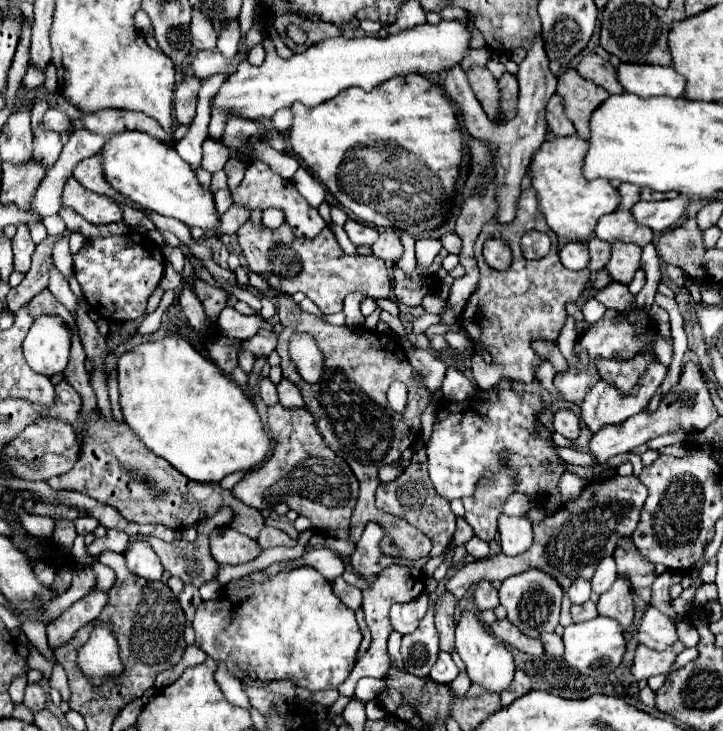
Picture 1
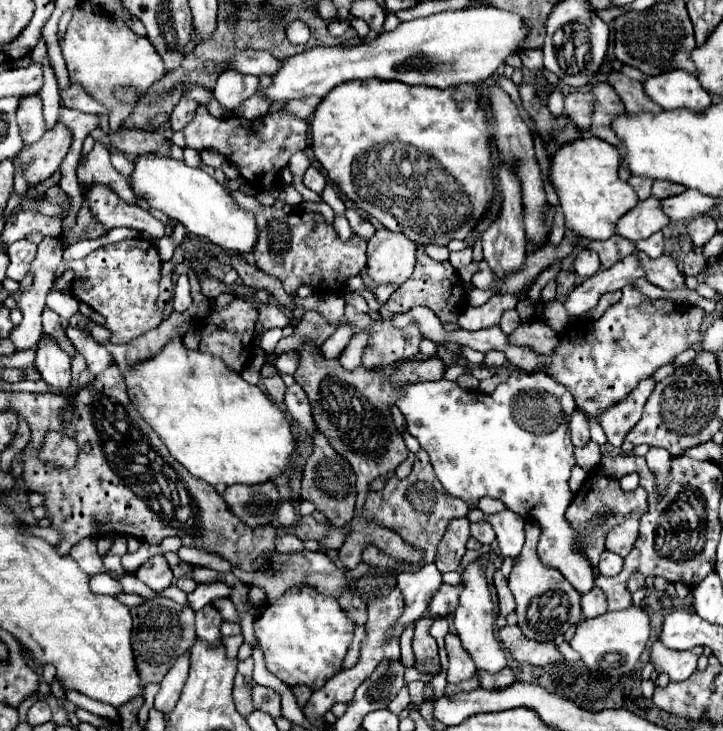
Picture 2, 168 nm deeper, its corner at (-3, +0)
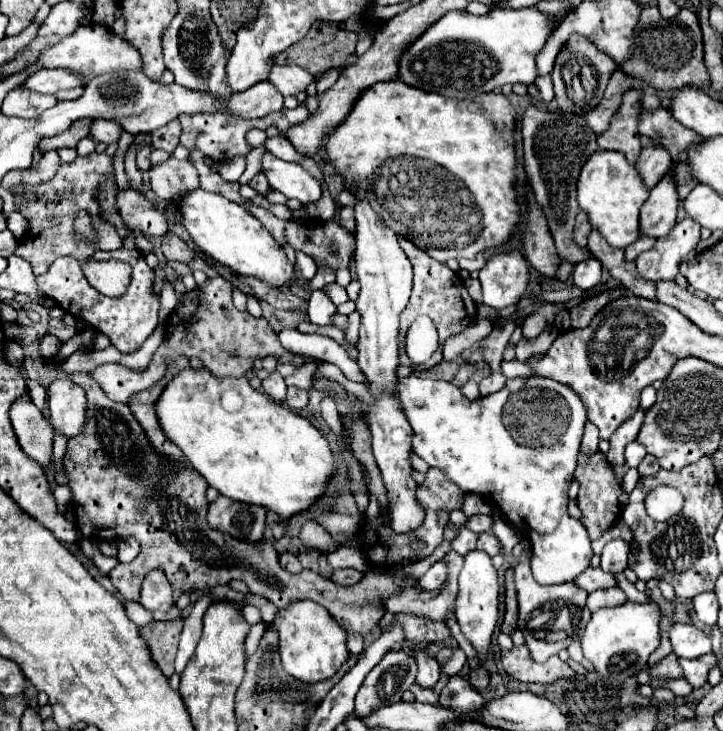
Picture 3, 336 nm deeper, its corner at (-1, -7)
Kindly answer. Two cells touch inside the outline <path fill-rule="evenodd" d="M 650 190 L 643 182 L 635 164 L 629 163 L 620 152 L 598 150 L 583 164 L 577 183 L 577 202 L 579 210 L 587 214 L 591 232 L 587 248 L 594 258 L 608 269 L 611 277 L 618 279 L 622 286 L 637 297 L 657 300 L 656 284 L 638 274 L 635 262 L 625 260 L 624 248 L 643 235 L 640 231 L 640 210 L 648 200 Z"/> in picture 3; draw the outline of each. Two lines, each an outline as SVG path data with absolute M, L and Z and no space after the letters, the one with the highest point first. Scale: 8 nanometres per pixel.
M598 150L583 164L577 183L577 202L579 210L583 210L587 214L587 219L591 228L598 230L603 235L604 240L612 247L626 248L643 235L640 231L640 210L644 202L648 200L650 190L643 182L635 164L629 163L620 152Z
M593 228L588 236L587 248L597 261L608 269L611 277L618 279L631 294L650 301L657 300L656 284L638 274L635 262L625 260L624 249L610 246L603 235Z

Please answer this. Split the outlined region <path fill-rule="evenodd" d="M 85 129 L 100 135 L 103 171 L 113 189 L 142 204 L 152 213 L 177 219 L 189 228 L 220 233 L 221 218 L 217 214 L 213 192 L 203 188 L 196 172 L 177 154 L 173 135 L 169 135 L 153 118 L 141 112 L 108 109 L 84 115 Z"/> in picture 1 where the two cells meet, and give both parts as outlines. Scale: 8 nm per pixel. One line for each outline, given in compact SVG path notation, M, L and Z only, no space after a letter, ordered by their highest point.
M108 109L96 112L94 115L84 115L82 120L85 129L100 135L103 142L123 132L136 131L153 136L164 144L174 143L173 135L169 135L156 120L141 112Z
M123 132L101 144L103 171L113 189L142 204L152 213L177 219L189 228L220 233L221 218L217 214L213 192L203 188L196 172L177 154L173 145L164 144L143 132Z

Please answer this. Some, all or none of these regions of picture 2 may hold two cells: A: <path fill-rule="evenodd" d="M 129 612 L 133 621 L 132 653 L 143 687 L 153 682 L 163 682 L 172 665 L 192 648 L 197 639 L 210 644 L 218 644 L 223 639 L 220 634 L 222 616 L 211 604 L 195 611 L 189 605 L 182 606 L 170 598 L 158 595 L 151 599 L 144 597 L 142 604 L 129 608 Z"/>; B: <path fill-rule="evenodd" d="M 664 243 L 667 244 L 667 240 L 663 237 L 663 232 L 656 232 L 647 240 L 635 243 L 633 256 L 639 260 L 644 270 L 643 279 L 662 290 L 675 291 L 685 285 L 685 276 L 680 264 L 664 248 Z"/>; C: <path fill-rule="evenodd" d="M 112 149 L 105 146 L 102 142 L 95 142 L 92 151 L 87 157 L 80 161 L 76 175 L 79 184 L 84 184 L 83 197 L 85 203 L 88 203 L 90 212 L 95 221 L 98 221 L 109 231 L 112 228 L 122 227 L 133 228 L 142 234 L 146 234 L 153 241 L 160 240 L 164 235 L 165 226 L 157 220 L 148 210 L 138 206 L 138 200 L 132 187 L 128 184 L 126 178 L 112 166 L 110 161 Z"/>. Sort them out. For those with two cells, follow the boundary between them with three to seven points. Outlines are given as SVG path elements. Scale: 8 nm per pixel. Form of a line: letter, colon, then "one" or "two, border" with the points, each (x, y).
A: two, border (195, 611), (194, 633), (197, 638)
B: two, border (636, 249), (640, 249), (652, 258), (666, 252)
C: two, border (86, 187), (89, 184), (107, 185), (122, 200), (136, 205)

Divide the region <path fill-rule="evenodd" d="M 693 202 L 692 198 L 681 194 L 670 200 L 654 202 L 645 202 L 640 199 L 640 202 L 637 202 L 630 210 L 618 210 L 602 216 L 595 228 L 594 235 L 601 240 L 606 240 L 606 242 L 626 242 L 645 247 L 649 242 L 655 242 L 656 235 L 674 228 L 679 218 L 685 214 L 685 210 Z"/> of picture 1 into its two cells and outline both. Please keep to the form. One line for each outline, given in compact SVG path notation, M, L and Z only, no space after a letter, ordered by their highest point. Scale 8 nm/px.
M679 194L670 200L645 202L640 199L640 202L637 202L630 210L636 222L649 227L650 230L654 230L656 235L659 235L674 228L679 218L685 214L685 210L693 202L689 196Z
M618 210L602 216L594 235L606 242L626 242L642 247L656 240L654 230L636 222L631 210Z

